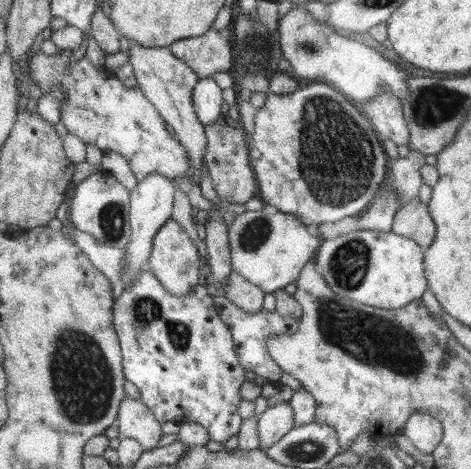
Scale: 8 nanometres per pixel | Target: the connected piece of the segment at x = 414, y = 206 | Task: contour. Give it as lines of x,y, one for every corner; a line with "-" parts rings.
417,196
402,203
402,206
396,211
391,231
415,240
420,248
426,251
435,241
436,225
427,205
422,203

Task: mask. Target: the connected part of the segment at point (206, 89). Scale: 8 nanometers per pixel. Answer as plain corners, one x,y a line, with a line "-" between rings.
211,77
198,78
192,100
198,120
206,126
222,115
222,89

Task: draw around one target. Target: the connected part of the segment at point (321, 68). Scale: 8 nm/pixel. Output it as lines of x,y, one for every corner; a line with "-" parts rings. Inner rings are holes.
297,6
278,22
279,46
288,61
289,72
300,82
326,82
338,92
350,96
358,105
388,89
397,99
410,94
409,75
392,62
382,58
376,50
365,46
358,37
337,32
326,23
319,23
304,6

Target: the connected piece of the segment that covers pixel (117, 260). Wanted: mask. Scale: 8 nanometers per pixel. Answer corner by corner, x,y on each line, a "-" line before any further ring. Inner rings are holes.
77,228
68,229
67,234
75,240
76,246
86,253
89,261
102,272
102,275
112,285
112,294
114,298
120,296
125,289
124,282
120,278
120,272
123,270
125,250
96,240
91,234
82,232

